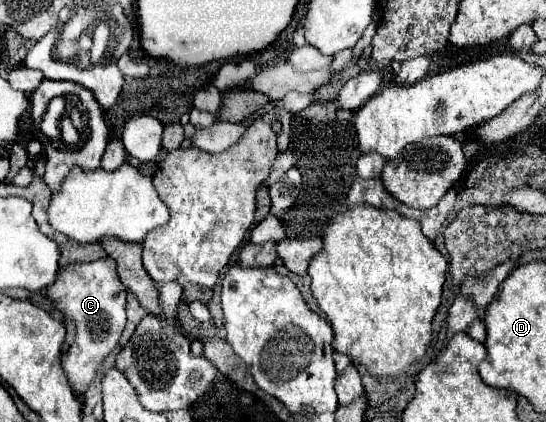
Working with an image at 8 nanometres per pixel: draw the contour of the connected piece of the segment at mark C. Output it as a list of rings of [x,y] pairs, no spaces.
[[[108,257],[92,263],[64,267],[56,281],[46,289],[46,297],[58,311],[76,323],[78,333],[74,343],[62,355],[62,365],[68,373],[70,387],[78,393],[84,393],[92,383],[102,359],[118,345],[120,333],[126,327],[126,287],[116,273],[116,263]]]

